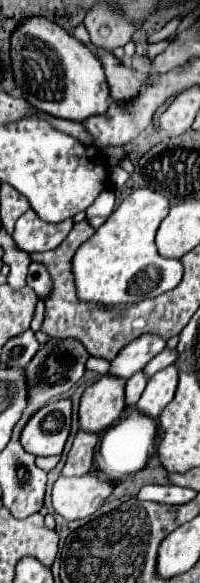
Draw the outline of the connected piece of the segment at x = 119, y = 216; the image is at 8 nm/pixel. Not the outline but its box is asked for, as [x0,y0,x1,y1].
[71,188,183,306]

